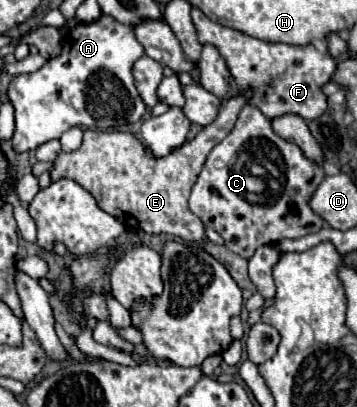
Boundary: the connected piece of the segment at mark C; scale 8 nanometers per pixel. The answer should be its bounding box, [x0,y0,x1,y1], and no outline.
[190,105,324,259]

